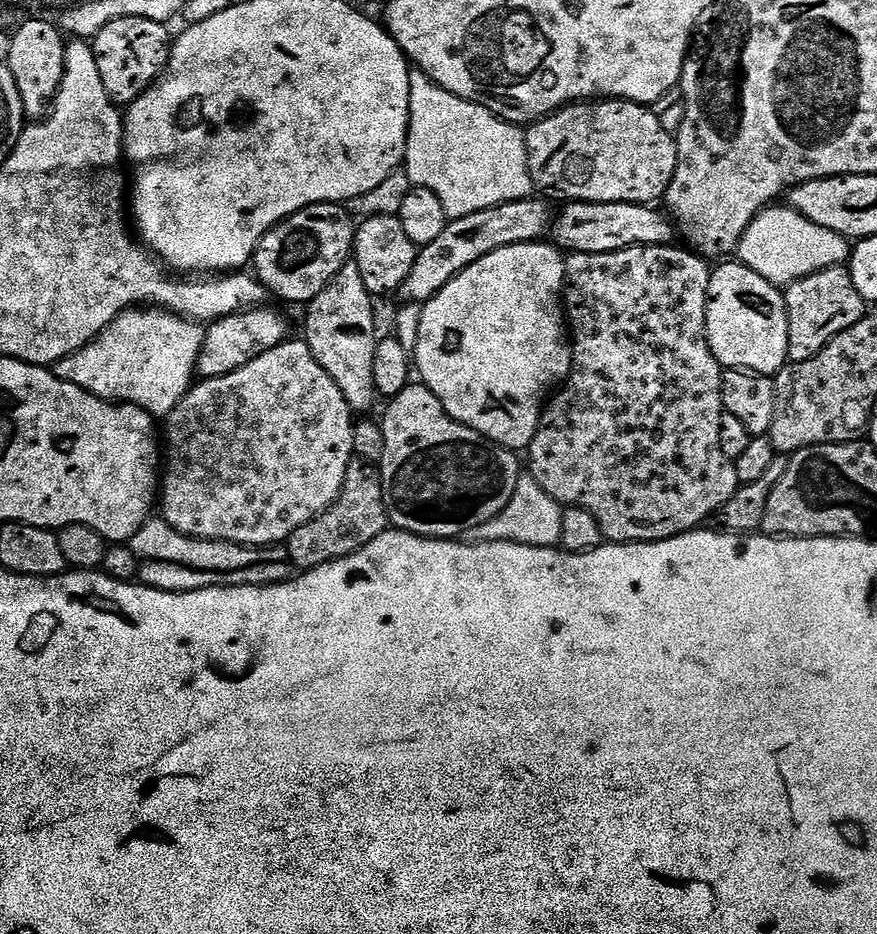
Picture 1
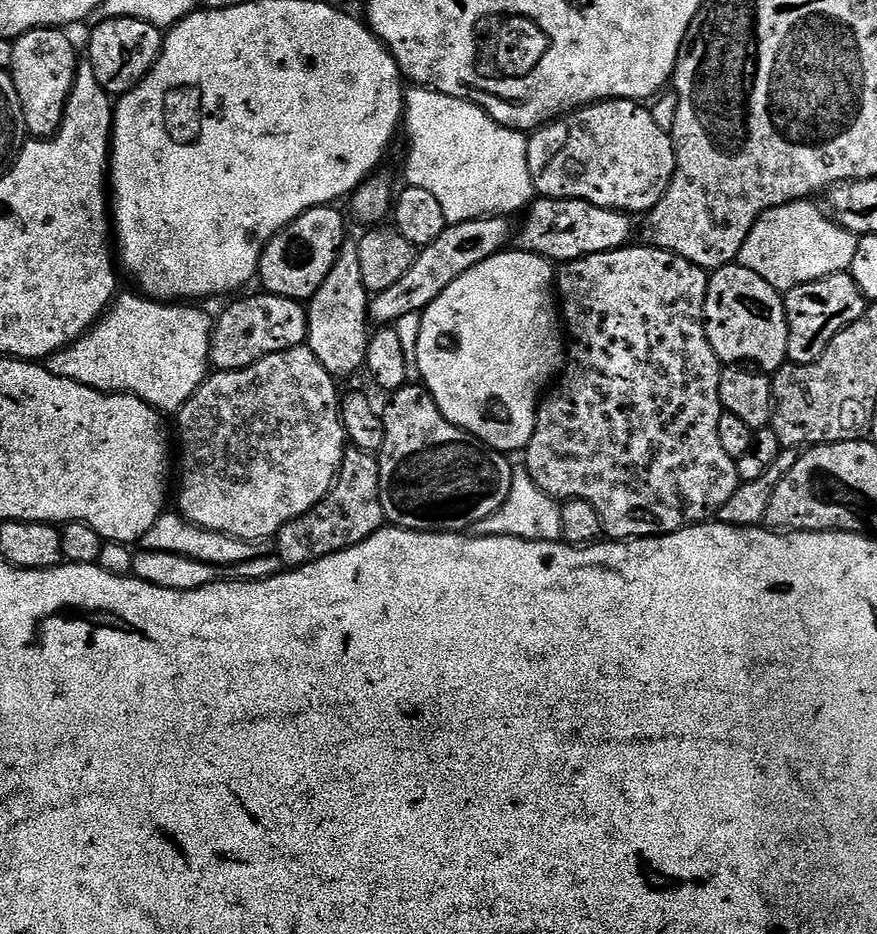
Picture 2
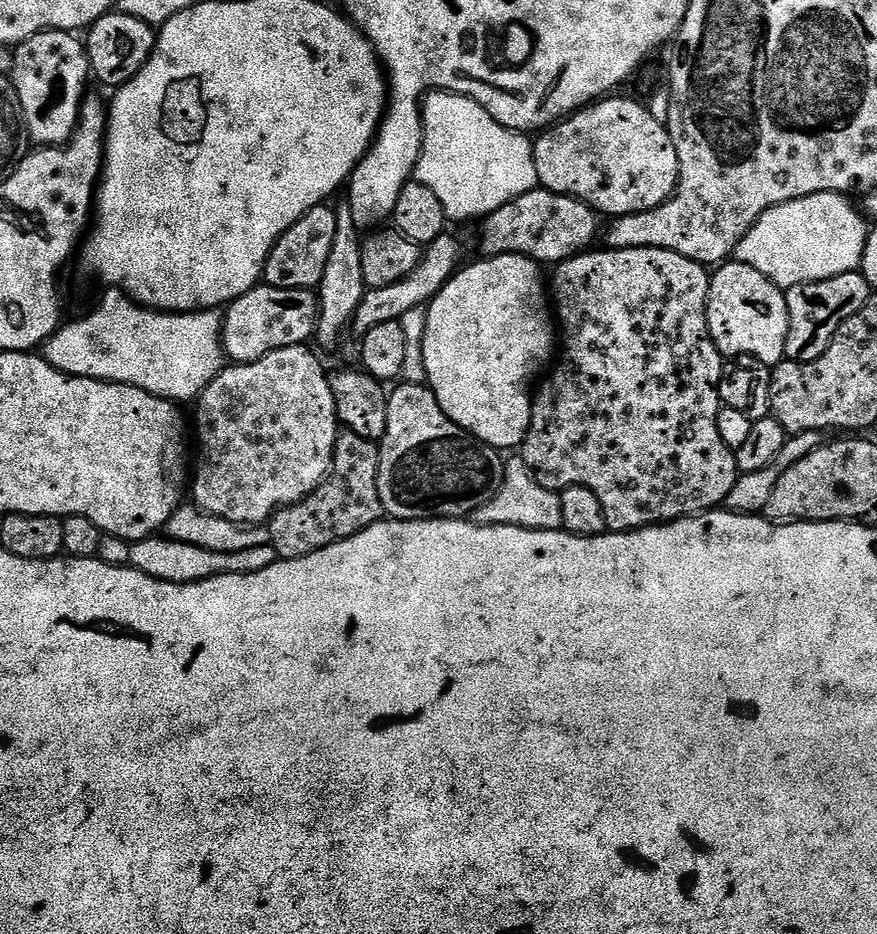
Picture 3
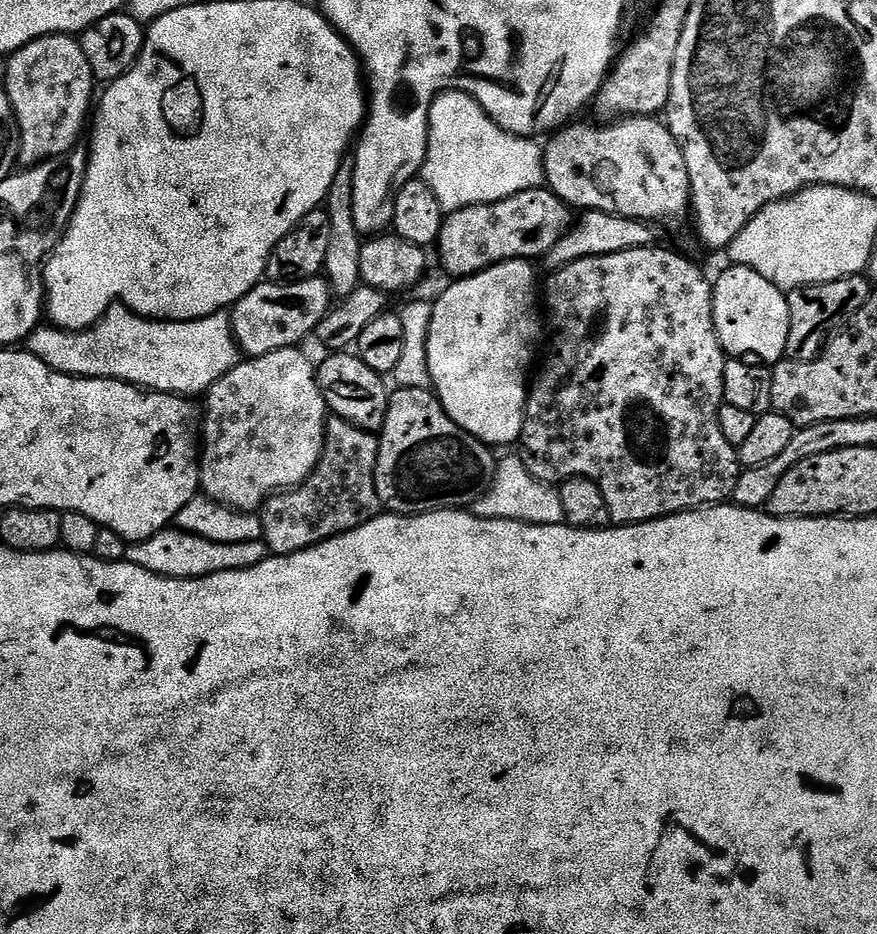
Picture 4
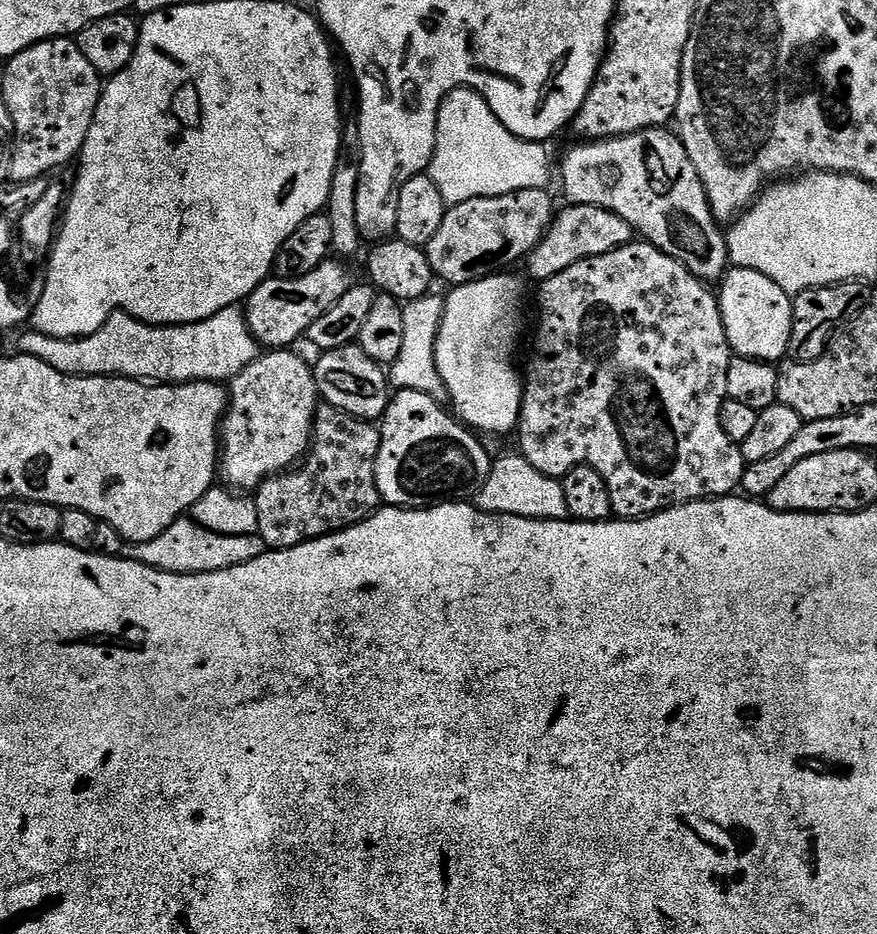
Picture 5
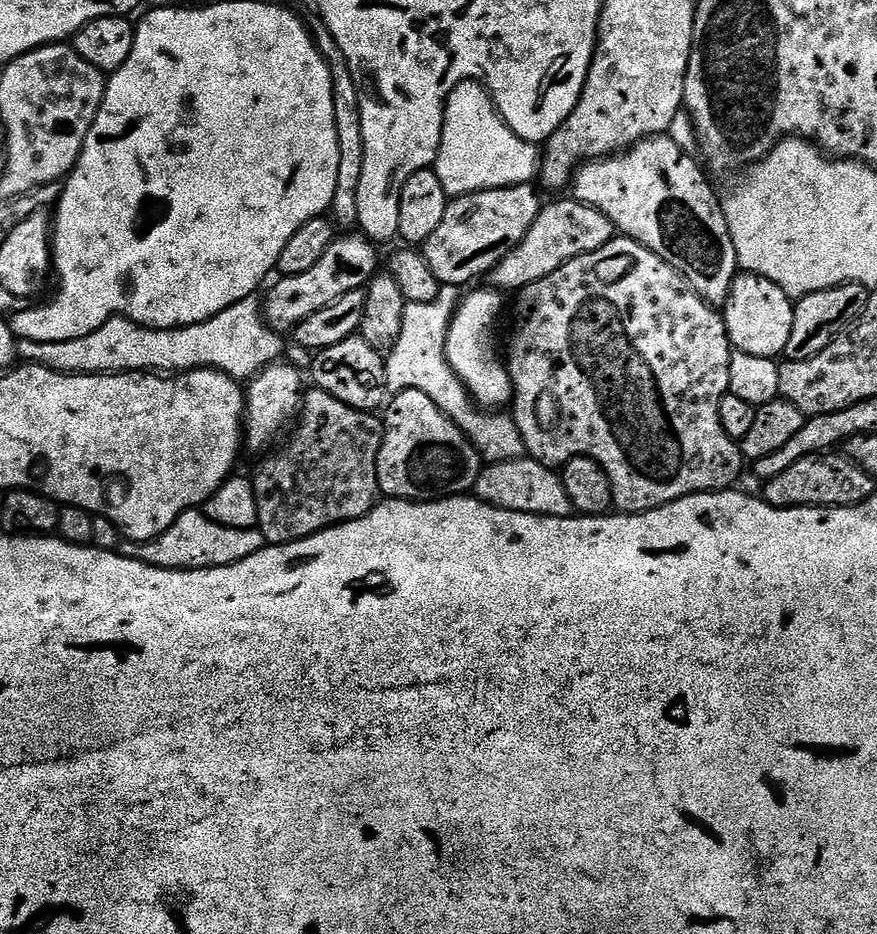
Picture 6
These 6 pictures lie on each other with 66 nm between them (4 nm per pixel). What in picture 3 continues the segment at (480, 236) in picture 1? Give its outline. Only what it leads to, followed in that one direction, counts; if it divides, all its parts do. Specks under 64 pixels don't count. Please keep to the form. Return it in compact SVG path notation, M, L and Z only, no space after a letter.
M446 230L434 243L427 245L426 251L421 255L420 265L412 271L411 276L402 278L402 282L394 282L390 286L368 288L365 291L354 317L354 328L356 324L357 333L363 334L374 330L374 326L386 326L386 322L400 321L410 310L424 308L431 304L432 299L456 275L461 267L462 261L460 259L463 256L463 242L458 237L451 236L451 231Z

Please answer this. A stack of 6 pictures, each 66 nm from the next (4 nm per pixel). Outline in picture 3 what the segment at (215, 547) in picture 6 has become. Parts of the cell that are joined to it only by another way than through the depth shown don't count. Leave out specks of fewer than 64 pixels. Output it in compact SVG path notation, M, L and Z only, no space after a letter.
M163 534L135 541L130 550L131 567L150 578L175 584L197 584L206 578L214 578L222 574L250 574L258 570L266 570L266 566L273 564L276 559L278 557L271 544L254 546L254 550L240 550L238 554L218 554L214 550L202 550L200 546L190 546L188 542L174 542Z

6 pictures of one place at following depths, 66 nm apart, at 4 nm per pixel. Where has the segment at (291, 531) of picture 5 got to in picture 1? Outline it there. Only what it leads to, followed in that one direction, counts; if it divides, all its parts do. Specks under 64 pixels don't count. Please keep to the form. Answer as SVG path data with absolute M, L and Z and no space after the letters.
M356 458L346 470L344 485L336 501L320 516L306 522L306 526L298 526L298 530L290 534L286 542L286 560L296 570L317 568L326 562L334 562L362 550L362 546L374 542L374 538L389 531L389 528L382 498L380 469L376 464L368 464Z

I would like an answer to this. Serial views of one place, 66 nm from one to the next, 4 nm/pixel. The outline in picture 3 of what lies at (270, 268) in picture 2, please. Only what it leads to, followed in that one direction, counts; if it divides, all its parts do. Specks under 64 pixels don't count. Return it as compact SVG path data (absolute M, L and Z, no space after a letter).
M330 206L311 208L311 210L270 250L270 258L264 267L263 283L270 288L282 290L302 290L303 288L319 289L322 274L326 274L326 262L330 259L330 250L334 247L334 234L338 230L336 221L336 208Z

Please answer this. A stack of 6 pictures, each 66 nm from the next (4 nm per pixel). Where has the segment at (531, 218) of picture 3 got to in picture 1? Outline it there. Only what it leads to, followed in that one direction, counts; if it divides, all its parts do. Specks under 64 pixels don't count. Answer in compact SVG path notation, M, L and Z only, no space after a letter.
M568 202L555 213L550 224L550 240L565 253L606 254L627 248L668 246L673 243L674 225L659 207L630 202L582 204Z

